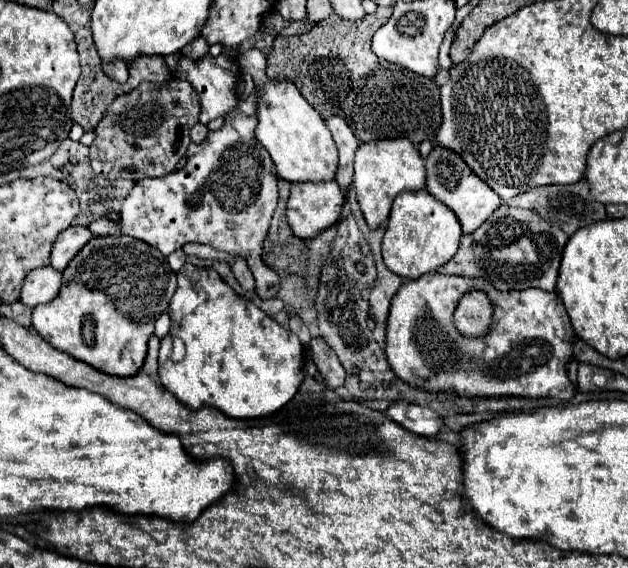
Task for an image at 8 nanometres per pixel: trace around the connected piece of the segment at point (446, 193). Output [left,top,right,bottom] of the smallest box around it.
[425,146,503,234]

